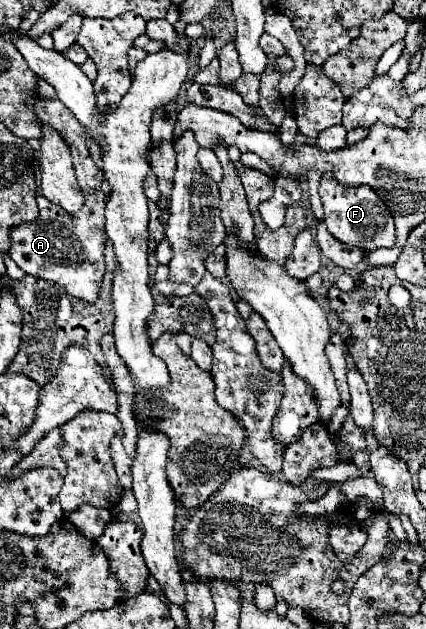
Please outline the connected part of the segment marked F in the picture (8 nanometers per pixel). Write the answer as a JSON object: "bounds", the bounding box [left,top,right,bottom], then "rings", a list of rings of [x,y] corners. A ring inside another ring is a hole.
{"bounds":[320,174,394,250],"rings":[[[322,174],[320,196],[324,204],[324,222],[334,238],[348,246],[360,246],[364,250],[394,246],[394,218],[370,186],[344,186],[336,178],[328,178],[328,174]]]}

